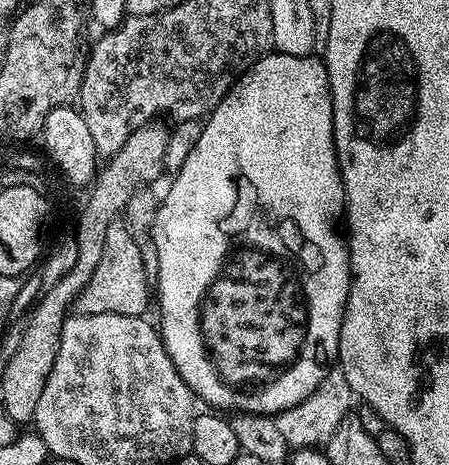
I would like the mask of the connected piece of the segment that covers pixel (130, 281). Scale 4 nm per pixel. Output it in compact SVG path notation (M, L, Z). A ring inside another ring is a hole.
M132 234L128 238L108 238L104 244L104 256L92 272L92 280L86 291L78 297L76 306L84 314L123 314L142 316L146 305L152 302L152 282L144 272L144 263Z

